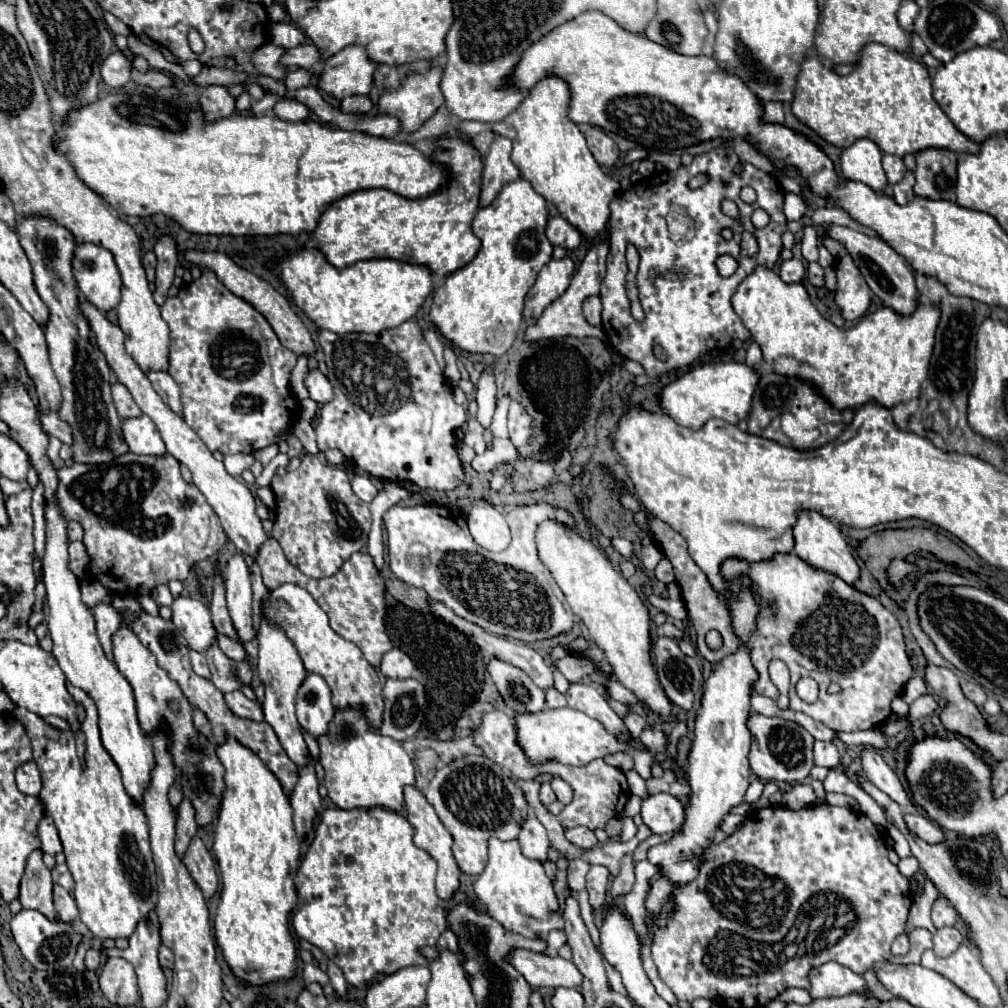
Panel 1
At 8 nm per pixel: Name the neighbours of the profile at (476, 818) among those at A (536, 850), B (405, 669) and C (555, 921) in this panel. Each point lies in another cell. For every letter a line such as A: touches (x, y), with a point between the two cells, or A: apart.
A: touches (521, 825)
B: apart
C: touches (488, 851)

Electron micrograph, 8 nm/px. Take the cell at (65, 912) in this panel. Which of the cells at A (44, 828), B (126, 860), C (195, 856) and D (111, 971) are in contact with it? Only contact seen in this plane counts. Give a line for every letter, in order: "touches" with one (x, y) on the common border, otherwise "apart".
A: apart
B: touches (76, 905)
C: apart
D: apart

